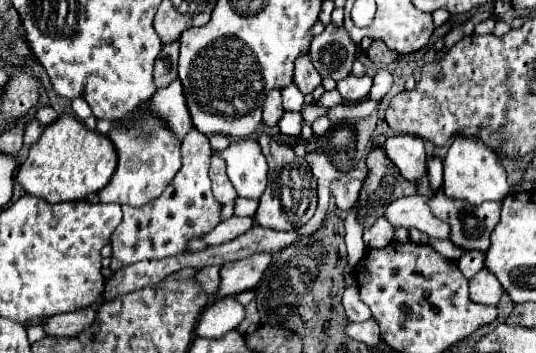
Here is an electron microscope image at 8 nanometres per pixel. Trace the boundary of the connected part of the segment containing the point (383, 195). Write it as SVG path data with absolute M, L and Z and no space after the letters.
M383 145L371 147L367 155L367 167L369 175L363 181L357 209L357 221L363 225L363 229L369 229L375 223L375 219L385 213L385 207L389 203L393 203L399 197L417 193L417 185L409 183L397 171L397 167L387 157Z

